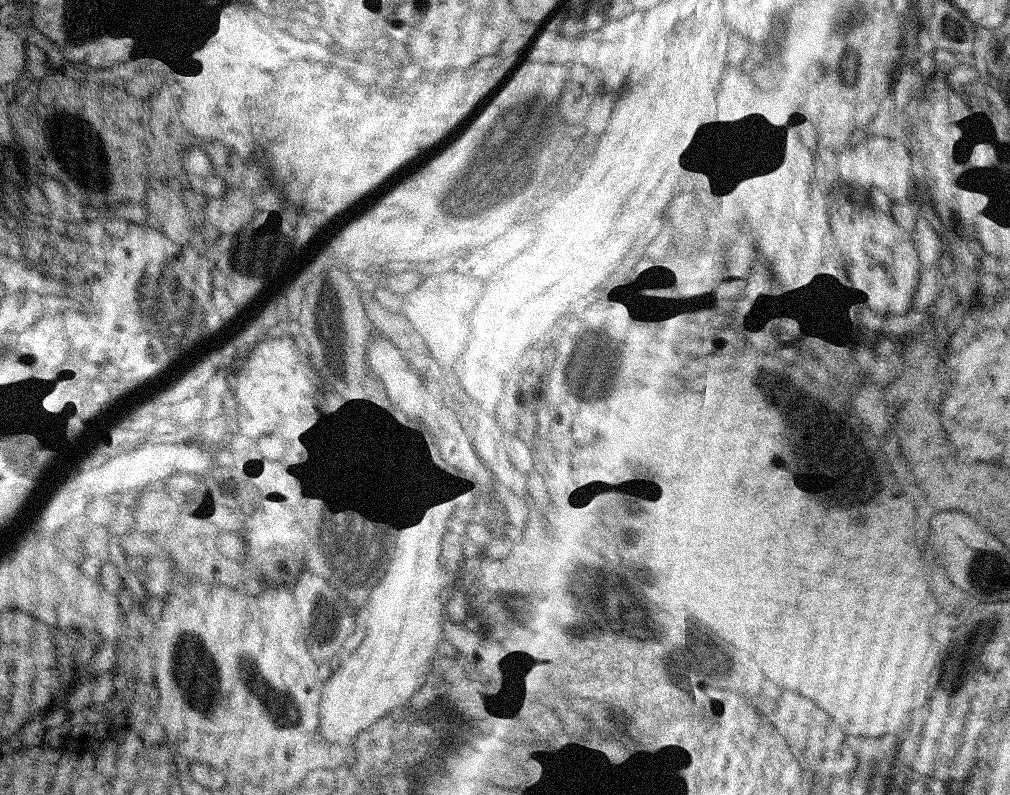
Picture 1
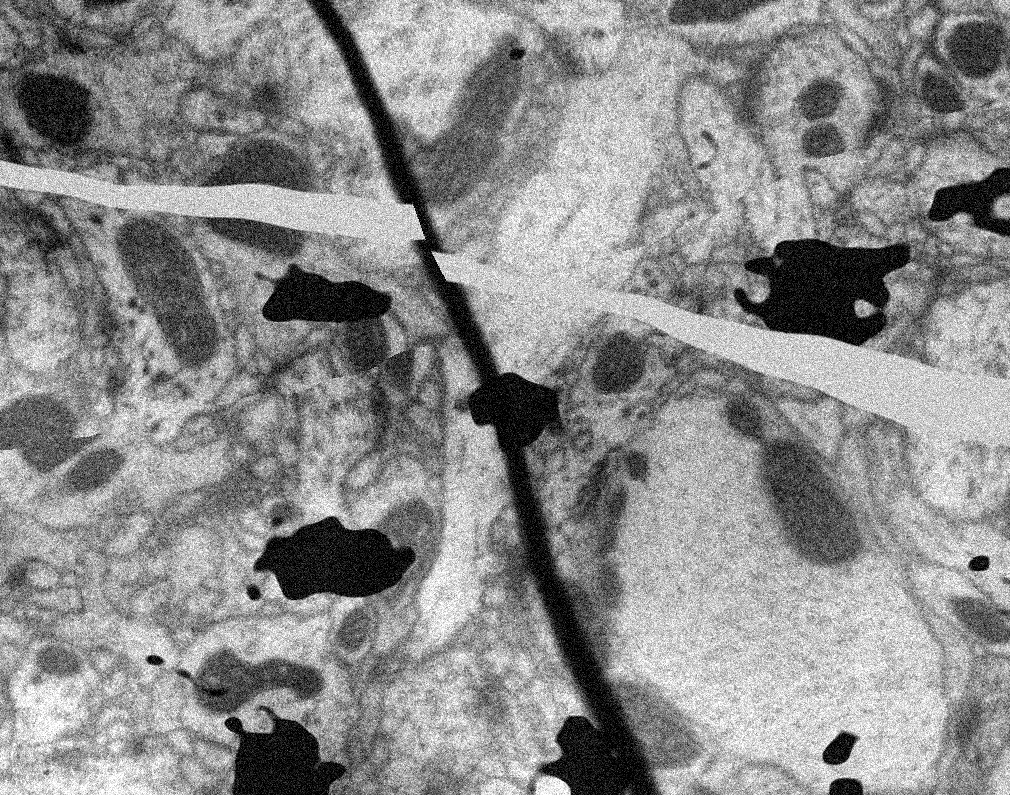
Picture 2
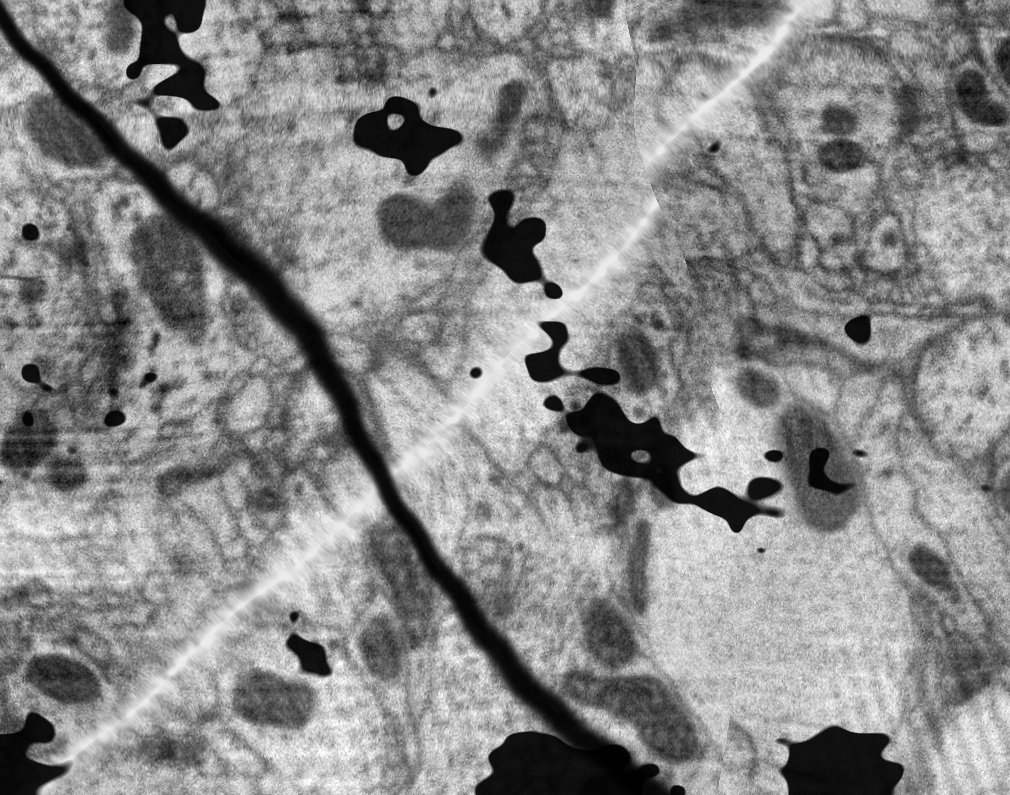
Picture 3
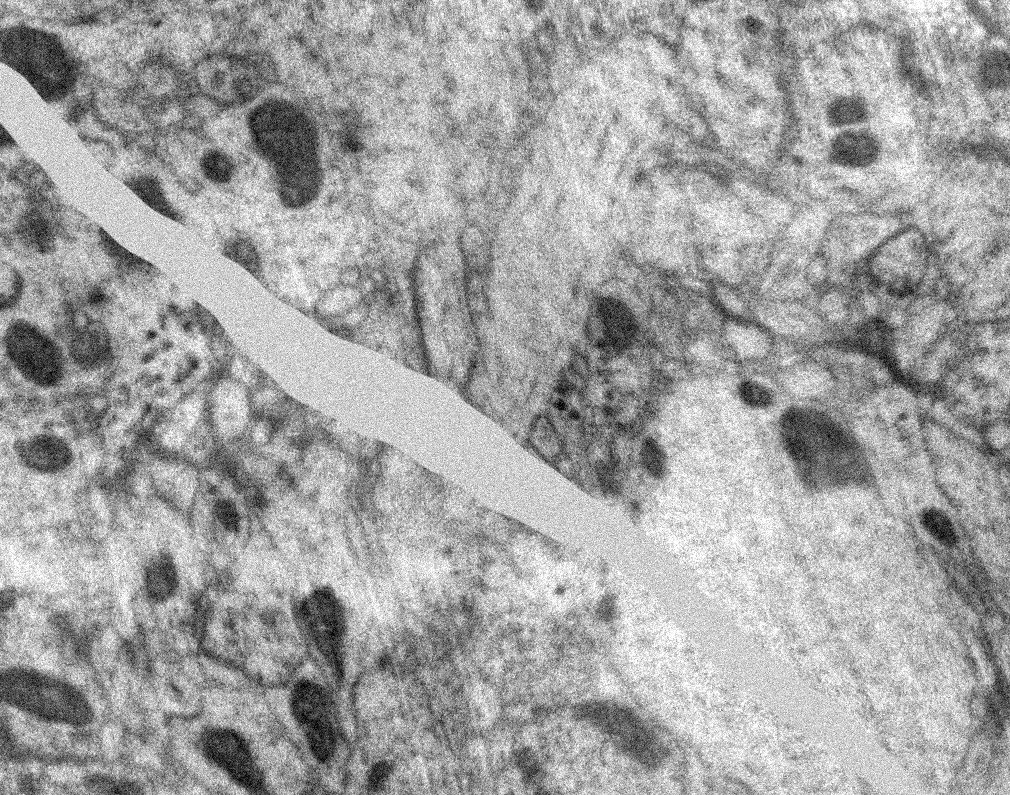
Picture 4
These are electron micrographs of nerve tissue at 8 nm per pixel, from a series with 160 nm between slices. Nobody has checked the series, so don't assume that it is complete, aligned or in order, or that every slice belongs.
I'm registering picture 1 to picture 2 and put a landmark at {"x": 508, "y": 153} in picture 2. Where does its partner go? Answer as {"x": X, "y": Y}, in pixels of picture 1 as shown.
{"x": 529, "y": 183}

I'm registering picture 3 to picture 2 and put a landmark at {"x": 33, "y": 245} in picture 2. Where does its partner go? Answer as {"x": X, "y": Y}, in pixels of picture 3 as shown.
{"x": 44, "y": 250}

